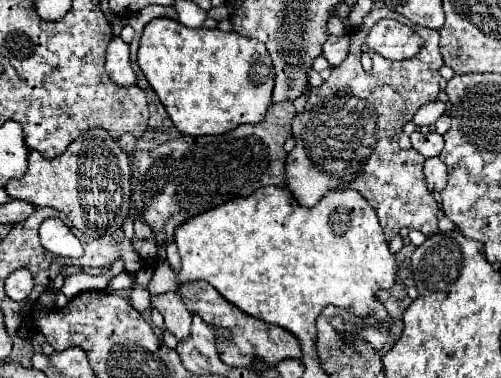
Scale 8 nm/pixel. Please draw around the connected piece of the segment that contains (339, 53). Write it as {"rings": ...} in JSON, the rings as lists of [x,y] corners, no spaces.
{"rings":[[[330,35],[328,37],[328,41],[324,43],[324,57],[328,59],[332,67],[340,65],[346,59],[346,55],[350,53],[350,43],[352,43],[350,35],[340,35],[340,37]]]}

